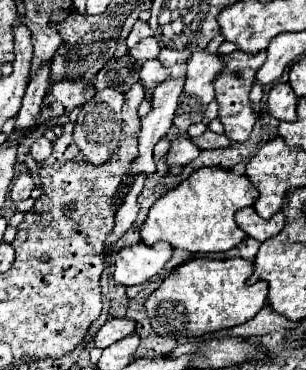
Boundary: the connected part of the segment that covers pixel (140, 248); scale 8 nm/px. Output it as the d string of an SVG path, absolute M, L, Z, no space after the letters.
M138 242L122 248L114 260L114 280L124 286L144 284L164 268L164 264L172 258L172 252L174 248L168 242L158 242L154 246Z

